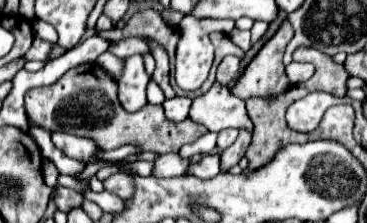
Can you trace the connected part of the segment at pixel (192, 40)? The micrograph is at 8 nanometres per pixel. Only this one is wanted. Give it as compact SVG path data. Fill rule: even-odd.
M185 16L179 24L181 40L177 44L175 80L183 90L197 90L205 82L213 64L213 44L209 32L233 30L235 20L211 20Z

